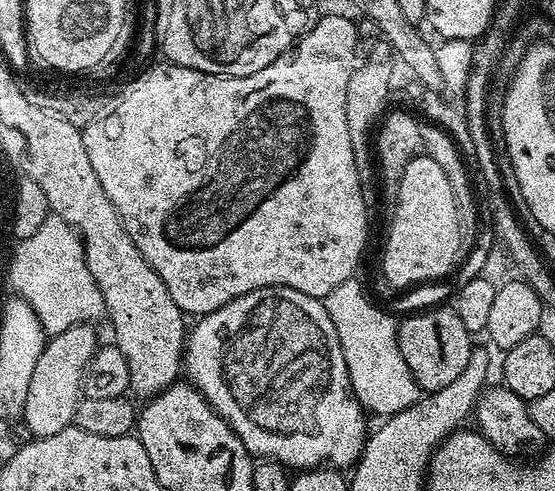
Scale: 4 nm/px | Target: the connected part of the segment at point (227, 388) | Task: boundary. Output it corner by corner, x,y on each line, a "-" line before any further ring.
261,287
257,291
249,291
229,303
225,307
217,307
217,311
202,314
195,326
190,326
186,334
185,352
182,357
182,368
186,380
194,385
203,398
211,404
229,423
231,430
245,443
248,453
255,459
270,459
291,471
318,469
323,466
334,467
340,471
354,466
363,454
363,445
368,439
368,414
359,400
355,398
349,383
349,371
345,367
345,351
341,351
341,339
337,339
337,327
333,327
333,319
329,319
329,311
324,307
320,298
305,295
301,291
293,291
293,287

